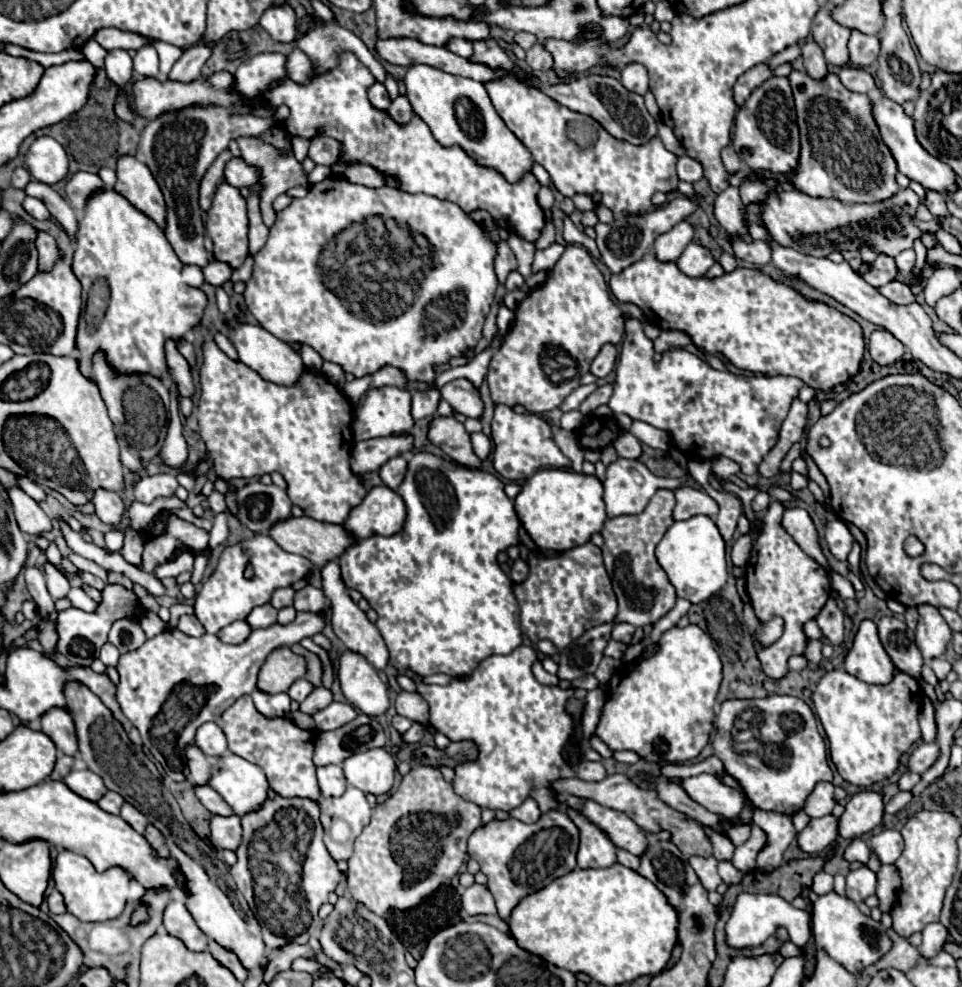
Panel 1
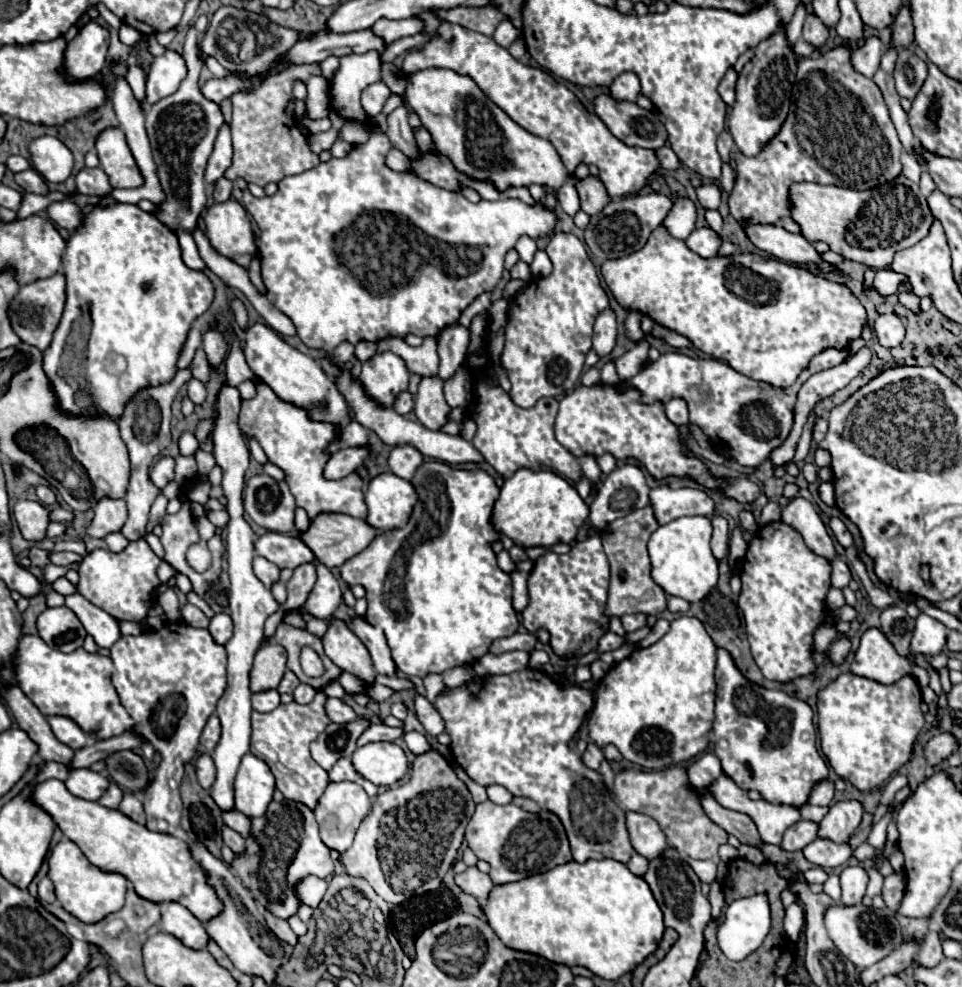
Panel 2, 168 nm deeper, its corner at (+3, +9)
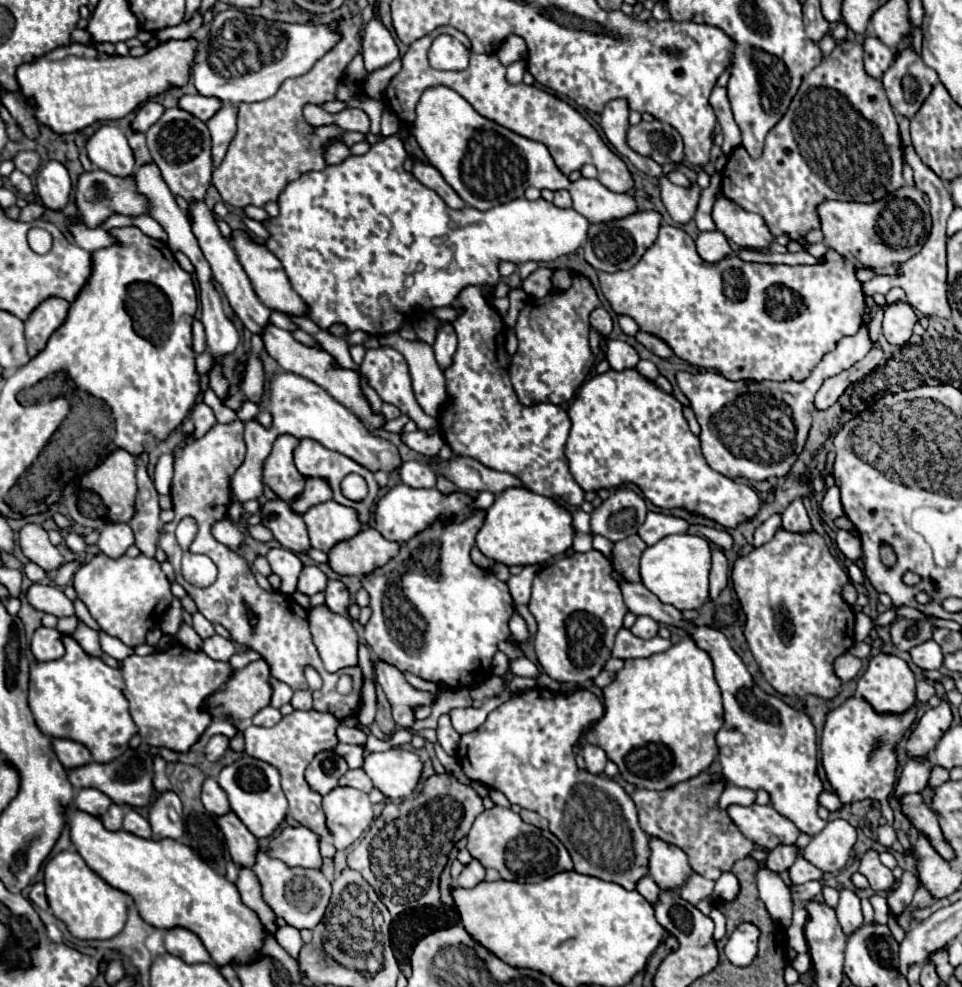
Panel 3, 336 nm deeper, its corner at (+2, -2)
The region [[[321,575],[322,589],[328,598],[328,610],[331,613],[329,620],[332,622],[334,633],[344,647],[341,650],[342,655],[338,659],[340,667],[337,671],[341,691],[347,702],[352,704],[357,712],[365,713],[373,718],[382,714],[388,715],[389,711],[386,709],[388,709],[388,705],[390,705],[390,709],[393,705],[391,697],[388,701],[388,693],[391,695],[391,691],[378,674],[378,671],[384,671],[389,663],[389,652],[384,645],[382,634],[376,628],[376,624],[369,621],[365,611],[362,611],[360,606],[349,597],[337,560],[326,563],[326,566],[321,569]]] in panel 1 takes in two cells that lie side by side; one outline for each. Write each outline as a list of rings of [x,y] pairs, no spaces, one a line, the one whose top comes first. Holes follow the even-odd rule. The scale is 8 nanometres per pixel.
[[[337,560],[326,563],[326,566],[321,569],[321,575],[322,589],[324,595],[328,598],[328,610],[331,613],[329,620],[332,622],[334,633],[341,640],[342,647],[360,653],[376,670],[384,671],[389,663],[389,652],[386,645],[384,645],[382,634],[376,628],[376,624],[369,621],[365,611],[362,611],[360,606],[349,597],[342,581],[341,569]]]
[[[342,648],[342,655],[338,661],[337,679],[340,681],[341,691],[349,704],[357,712],[365,713],[376,718],[382,714],[388,715],[393,705],[388,693],[391,691],[380,679],[379,672],[360,653]]]

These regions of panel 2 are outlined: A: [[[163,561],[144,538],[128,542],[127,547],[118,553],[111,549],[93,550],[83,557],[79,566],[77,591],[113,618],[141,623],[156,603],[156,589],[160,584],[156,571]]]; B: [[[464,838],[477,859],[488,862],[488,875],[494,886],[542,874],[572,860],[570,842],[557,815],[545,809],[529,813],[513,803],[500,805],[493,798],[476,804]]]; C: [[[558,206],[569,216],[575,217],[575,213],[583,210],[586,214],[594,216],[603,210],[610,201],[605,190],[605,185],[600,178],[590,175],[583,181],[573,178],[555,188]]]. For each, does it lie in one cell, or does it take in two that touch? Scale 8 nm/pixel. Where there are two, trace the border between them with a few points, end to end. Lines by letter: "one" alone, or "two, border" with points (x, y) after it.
A: one
B: one
C: two, border (573, 179), (578, 194), (580, 208)

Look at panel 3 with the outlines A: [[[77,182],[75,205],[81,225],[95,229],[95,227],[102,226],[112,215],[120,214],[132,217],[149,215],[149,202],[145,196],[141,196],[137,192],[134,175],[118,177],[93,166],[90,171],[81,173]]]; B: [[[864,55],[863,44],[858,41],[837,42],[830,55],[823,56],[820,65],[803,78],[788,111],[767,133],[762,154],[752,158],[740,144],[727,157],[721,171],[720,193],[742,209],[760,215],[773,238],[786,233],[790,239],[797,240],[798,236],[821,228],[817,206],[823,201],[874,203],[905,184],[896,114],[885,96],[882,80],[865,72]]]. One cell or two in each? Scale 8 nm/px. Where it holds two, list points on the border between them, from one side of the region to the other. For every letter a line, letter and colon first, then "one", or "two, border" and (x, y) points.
A: one
B: one

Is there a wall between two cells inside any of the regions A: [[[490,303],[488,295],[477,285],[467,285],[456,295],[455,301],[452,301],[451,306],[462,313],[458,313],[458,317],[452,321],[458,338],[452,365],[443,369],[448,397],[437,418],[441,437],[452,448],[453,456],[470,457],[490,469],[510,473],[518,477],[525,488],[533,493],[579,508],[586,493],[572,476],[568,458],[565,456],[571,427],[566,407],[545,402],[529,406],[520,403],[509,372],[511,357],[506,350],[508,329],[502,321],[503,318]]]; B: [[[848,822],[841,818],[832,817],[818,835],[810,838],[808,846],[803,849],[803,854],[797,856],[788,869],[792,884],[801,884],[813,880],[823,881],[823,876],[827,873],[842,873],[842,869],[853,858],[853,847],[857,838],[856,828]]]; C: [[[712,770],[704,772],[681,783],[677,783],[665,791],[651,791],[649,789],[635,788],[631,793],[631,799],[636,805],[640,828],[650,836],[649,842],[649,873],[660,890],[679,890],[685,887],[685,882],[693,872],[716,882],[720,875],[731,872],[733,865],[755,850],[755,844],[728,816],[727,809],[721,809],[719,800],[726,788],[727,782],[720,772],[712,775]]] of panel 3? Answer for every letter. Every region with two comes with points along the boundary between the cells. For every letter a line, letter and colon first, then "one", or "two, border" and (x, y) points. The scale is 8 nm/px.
A: one
B: two, border (800, 856), (803, 856), (824, 874)
C: two, border (650, 837), (656, 836), (668, 843), (675, 844), (686, 855), (689, 866), (693, 871)

